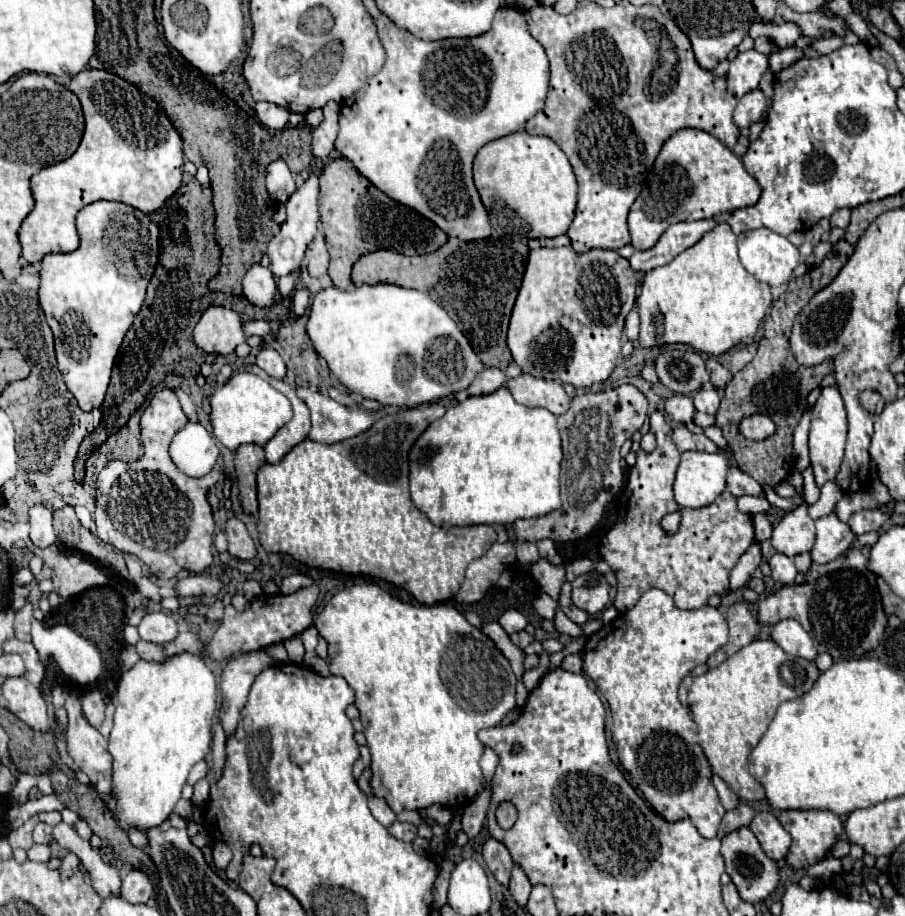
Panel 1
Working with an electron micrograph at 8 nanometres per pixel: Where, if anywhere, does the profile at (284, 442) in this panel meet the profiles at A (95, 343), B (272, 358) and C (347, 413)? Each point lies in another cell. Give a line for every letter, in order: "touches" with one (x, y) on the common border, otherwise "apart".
A: apart
B: touches (267, 372)
C: touches (307, 408)

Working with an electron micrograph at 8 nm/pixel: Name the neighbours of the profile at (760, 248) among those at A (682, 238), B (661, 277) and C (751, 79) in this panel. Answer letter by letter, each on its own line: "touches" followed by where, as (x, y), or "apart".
A: apart
B: touches (747, 270)
C: apart

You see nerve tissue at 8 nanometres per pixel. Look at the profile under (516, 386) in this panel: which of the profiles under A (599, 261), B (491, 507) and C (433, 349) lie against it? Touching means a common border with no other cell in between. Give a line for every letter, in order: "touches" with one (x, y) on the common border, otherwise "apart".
A: touches (543, 378)
B: touches (528, 406)
C: apart

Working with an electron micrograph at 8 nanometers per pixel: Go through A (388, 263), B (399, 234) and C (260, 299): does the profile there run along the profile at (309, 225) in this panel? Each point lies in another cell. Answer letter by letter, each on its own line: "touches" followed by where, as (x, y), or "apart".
A: apart
B: touches (317, 199)
C: touches (272, 273)

